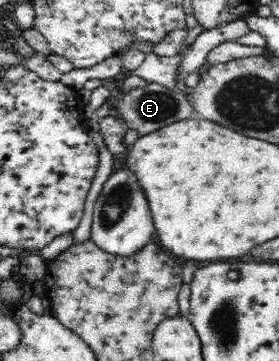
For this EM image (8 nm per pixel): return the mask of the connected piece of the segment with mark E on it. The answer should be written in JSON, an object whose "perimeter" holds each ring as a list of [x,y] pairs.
{"perimeter":[[[152,82],[145,88],[132,90],[126,95],[122,92],[117,101],[115,109],[120,113],[118,117],[126,121],[128,128],[136,129],[140,136],[149,135],[152,131],[172,125],[176,121],[188,119],[194,110],[189,96],[182,89],[169,89]]]}

